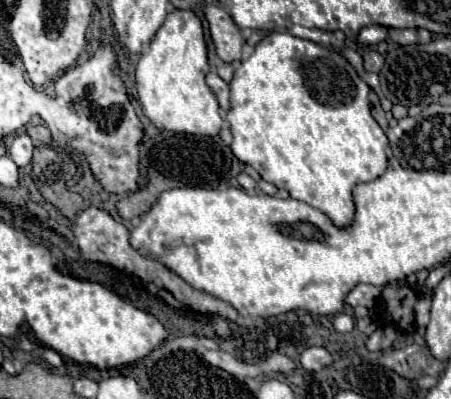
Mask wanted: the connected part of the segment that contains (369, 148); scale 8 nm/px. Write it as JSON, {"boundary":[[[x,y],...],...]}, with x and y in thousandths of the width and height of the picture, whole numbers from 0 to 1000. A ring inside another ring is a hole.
{"boundary":[[[601,83],[583,103],[574,103],[565,128],[543,153],[534,153],[530,173],[517,188],[517,203],[512,203],[512,278],[503,283],[503,298],[512,308],[512,333],[517,333],[512,378],[534,409],[557,414],[588,454],[605,459],[614,474],[632,474],[632,479],[641,479],[641,489],[650,499],[672,504],[672,509],[716,529],[738,554],[743,569],[769,569],[769,564],[778,564],[778,554],[787,544],[783,469],[796,464],[796,459],[814,459],[814,454],[836,449],[840,444],[840,409],[845,409],[845,439],[849,439],[854,424],[858,424],[858,404],[863,404],[858,398],[863,353],[858,353],[854,328],[840,318],[840,308],[823,288],[818,228],[823,228],[818,213],[792,188],[792,178],[769,158],[765,143],[756,143],[747,133],[734,133],[734,128],[725,128],[721,118],[712,118],[712,113],[703,113],[694,103],[663,98],[663,93],[650,93],[641,83]]]}

